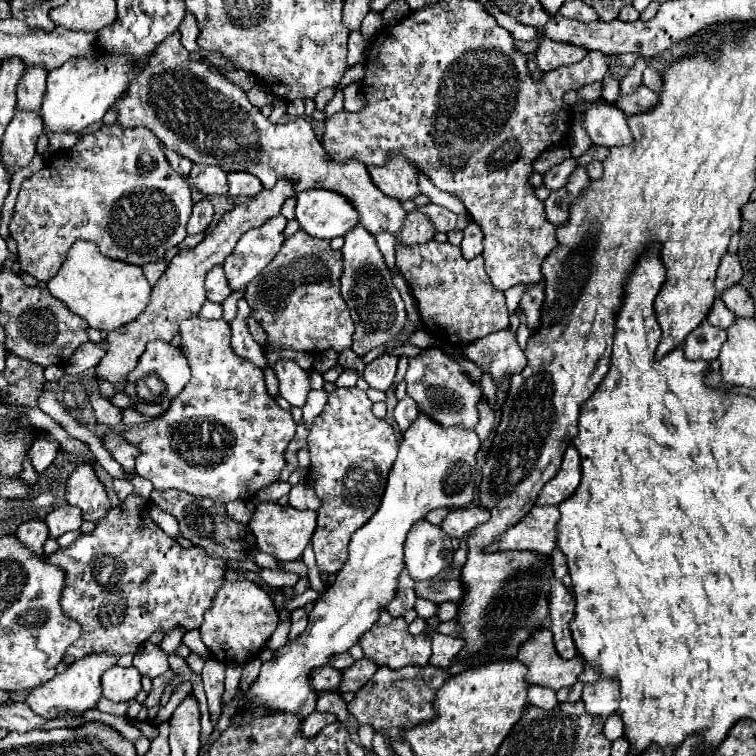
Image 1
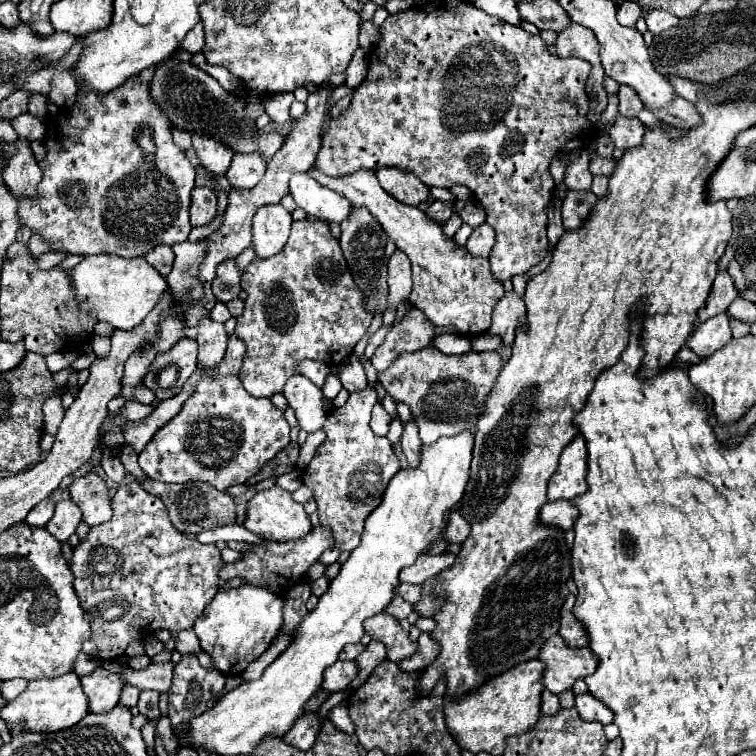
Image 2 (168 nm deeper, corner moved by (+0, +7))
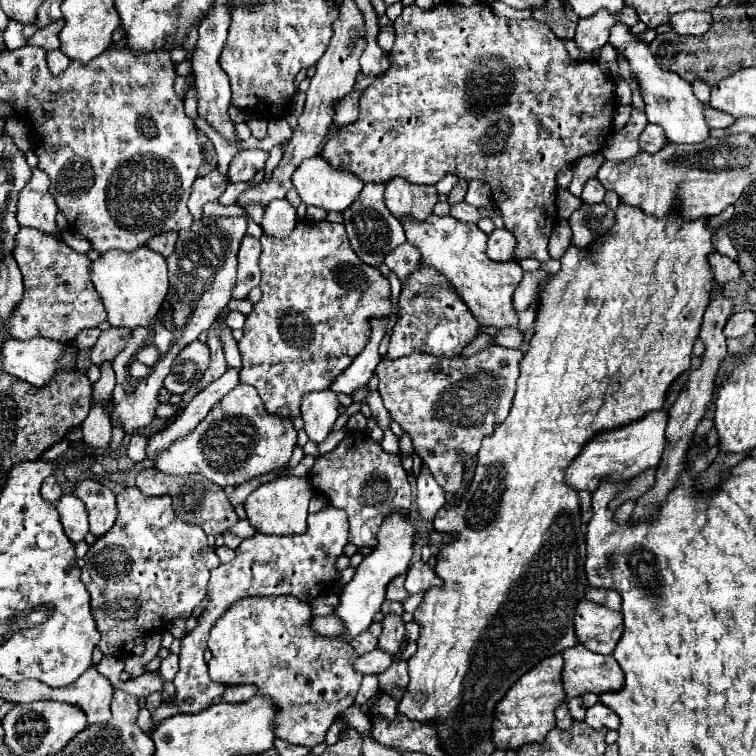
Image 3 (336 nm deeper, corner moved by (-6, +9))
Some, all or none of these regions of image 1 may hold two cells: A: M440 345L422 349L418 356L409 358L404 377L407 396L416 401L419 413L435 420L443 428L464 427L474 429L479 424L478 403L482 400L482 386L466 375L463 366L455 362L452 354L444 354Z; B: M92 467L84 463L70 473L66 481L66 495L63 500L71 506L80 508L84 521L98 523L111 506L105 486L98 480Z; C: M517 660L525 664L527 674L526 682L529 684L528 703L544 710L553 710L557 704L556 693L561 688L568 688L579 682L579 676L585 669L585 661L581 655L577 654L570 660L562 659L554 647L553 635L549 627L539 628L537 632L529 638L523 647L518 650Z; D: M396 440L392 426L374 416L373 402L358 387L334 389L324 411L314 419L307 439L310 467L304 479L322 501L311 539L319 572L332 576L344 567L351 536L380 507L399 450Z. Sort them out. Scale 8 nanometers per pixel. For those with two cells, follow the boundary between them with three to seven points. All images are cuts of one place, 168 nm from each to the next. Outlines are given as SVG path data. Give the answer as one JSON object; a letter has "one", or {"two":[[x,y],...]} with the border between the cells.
{"A":"one","B":"one","C":{"two":[[529,685],[535,684],[549,687],[557,692]]},"D":"one"}

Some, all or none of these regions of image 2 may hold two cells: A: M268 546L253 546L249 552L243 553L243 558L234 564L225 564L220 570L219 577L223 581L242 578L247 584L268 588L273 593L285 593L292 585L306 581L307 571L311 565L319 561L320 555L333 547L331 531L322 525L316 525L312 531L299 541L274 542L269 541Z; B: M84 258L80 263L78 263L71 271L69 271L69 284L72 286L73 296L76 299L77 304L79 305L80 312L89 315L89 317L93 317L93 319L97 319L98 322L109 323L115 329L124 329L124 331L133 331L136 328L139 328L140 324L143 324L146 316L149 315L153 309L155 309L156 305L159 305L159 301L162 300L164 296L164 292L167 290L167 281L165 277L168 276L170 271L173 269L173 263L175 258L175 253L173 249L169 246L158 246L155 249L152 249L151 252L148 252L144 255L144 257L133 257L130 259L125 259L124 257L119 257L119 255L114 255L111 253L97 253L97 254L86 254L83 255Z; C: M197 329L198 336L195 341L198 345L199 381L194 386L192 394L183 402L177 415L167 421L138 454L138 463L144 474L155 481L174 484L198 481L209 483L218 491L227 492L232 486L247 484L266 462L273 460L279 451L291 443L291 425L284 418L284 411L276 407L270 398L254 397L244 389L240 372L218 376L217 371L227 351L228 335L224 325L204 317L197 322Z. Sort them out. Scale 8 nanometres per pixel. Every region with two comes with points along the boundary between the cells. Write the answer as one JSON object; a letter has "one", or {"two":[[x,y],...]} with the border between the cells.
{"A":"one","B":{"two":[[143,258],[154,268],[164,277]]},"C":"one"}

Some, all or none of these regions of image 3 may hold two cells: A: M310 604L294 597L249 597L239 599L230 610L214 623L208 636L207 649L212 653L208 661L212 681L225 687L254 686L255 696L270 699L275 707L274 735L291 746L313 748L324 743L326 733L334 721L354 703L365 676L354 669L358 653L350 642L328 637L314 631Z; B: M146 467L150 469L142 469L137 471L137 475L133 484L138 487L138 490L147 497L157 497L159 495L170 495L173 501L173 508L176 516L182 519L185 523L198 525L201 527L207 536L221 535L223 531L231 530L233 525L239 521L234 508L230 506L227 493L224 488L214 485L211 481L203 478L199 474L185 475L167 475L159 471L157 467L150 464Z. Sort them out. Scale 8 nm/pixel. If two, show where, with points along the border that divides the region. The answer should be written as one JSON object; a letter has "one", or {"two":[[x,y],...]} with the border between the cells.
{"A":"one","B":"one"}

